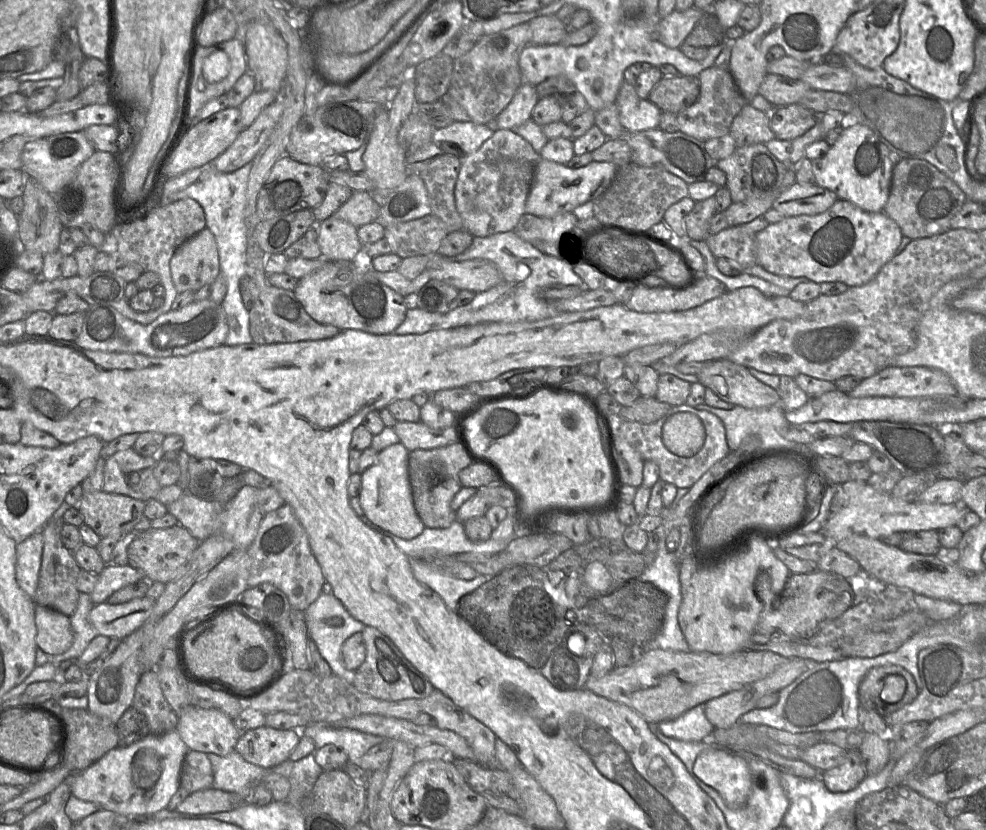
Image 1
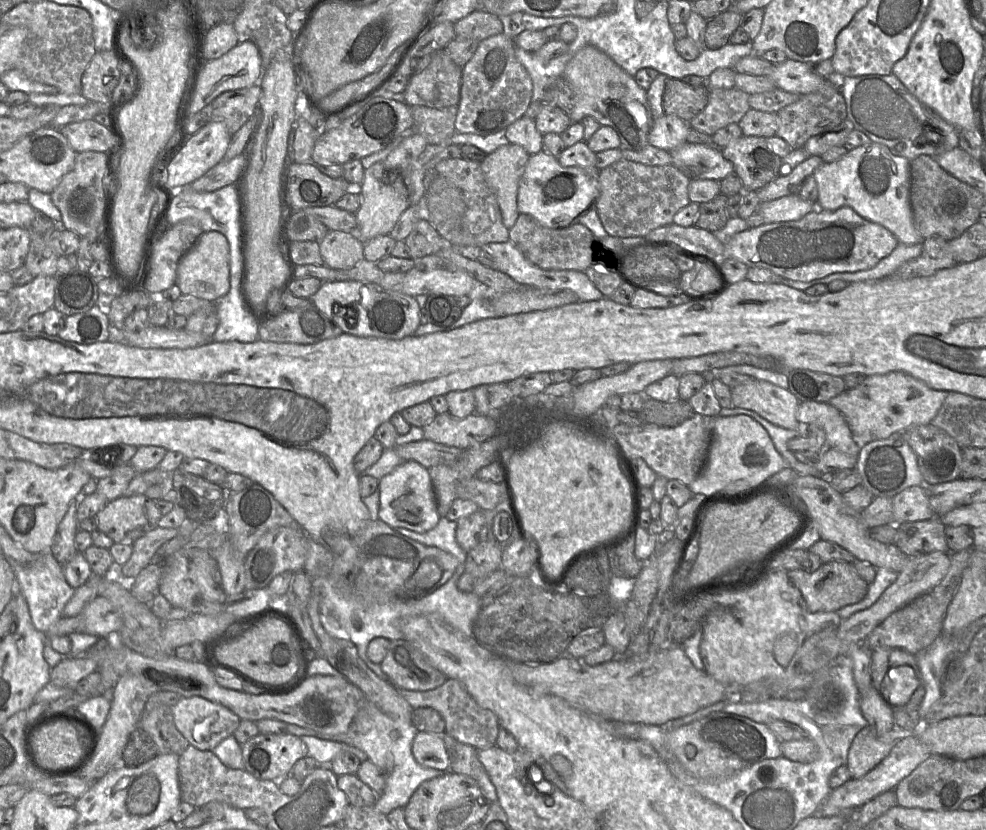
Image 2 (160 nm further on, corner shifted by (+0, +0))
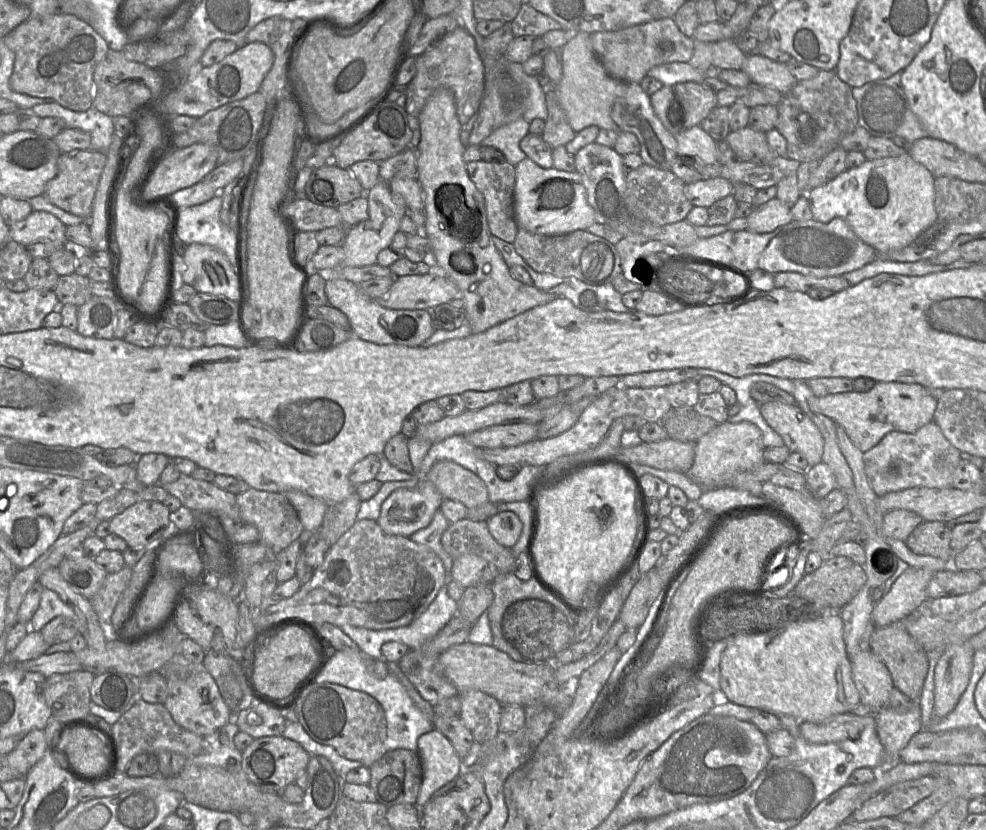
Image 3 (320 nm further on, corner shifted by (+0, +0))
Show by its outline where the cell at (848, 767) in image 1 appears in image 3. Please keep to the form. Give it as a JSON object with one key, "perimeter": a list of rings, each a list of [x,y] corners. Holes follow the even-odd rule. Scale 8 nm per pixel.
{"perimeter":[[[913,701],[912,707],[905,713],[898,713],[886,706],[874,714],[875,731],[885,752],[885,765],[892,765],[899,761],[899,752],[907,745],[909,740],[922,728],[921,711]]]}

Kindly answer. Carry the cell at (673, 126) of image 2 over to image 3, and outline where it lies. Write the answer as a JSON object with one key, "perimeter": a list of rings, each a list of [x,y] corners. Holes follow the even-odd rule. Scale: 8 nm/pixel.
{"perimeter":[[[699,125],[676,135],[677,155],[689,157],[702,164],[717,164],[717,142]]]}

